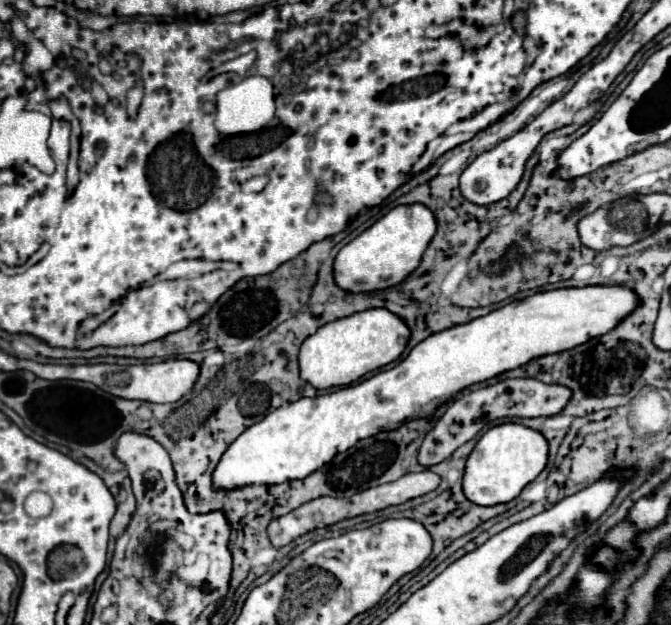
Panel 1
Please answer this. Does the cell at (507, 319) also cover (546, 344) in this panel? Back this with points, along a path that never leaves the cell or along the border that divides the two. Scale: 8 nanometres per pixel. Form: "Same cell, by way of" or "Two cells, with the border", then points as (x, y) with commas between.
Same cell, by way of (526, 327)

